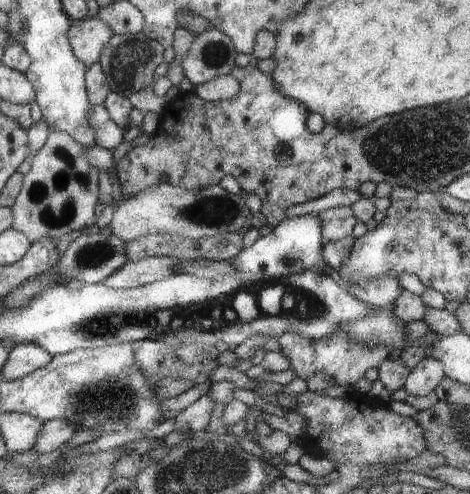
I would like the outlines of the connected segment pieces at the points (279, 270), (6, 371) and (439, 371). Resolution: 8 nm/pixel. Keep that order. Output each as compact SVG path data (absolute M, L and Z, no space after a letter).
M318 214L286 217L267 236L262 236L242 252L232 258L234 270L242 273L262 273L270 277L283 277L298 274L304 270L316 269L323 259L323 223Z
M29 342L15 344L9 354L10 357L1 370L4 378L8 380L16 380L38 370L53 357L48 350Z
M424 357L408 374L404 390L414 396L426 396L445 377L442 362L436 358Z

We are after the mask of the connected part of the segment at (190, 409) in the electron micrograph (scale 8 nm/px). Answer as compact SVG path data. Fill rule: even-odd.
M204 394L193 404L180 411L174 422L174 430L176 432L190 433L199 430L207 430L210 418L212 418L212 410L216 406L216 401L210 398L210 394Z

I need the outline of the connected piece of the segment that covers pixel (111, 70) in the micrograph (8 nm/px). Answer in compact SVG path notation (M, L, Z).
M144 31L138 34L119 34L111 38L100 54L99 63L104 70L109 87L116 94L127 95L138 92L148 86L150 82L158 79L157 66L164 63L164 46L158 40L150 40Z

